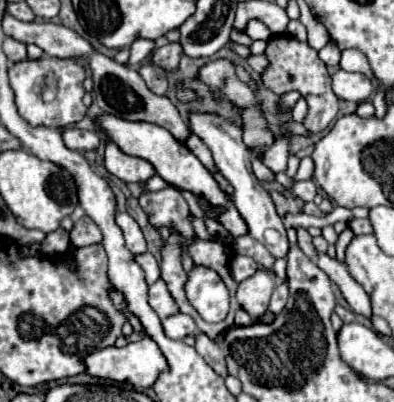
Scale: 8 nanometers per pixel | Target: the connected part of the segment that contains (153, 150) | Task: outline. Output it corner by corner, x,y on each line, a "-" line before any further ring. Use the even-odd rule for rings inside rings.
102,115
98,121
100,121
100,127
108,131
110,141
114,141
126,155
146,159
156,169
156,175
162,177
168,185
172,185
172,187
176,187
180,191
190,191
196,197
202,197
206,201
206,205
210,205
210,207
220,207
222,213
216,215
216,221
232,237
238,237
238,235
246,235
248,233
246,221
236,211
236,207
232,203
232,197
220,189
220,185
216,183
216,179
212,177
212,173
192,155
192,151
184,143
176,141
170,135
170,131
166,131
164,127
154,125
154,123
132,123
132,121
118,119
114,115

